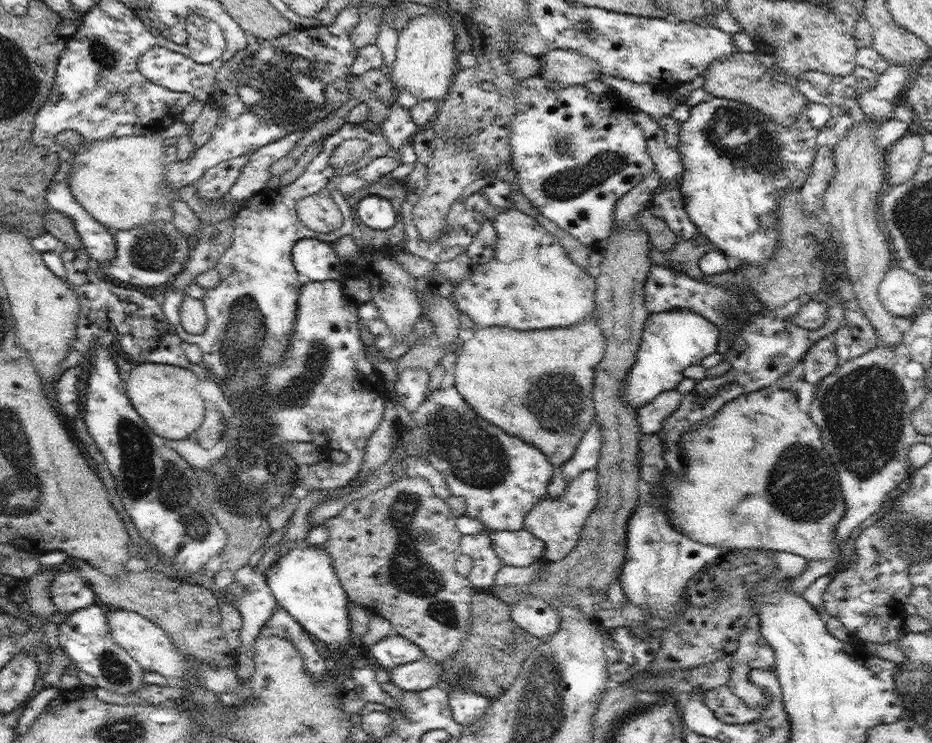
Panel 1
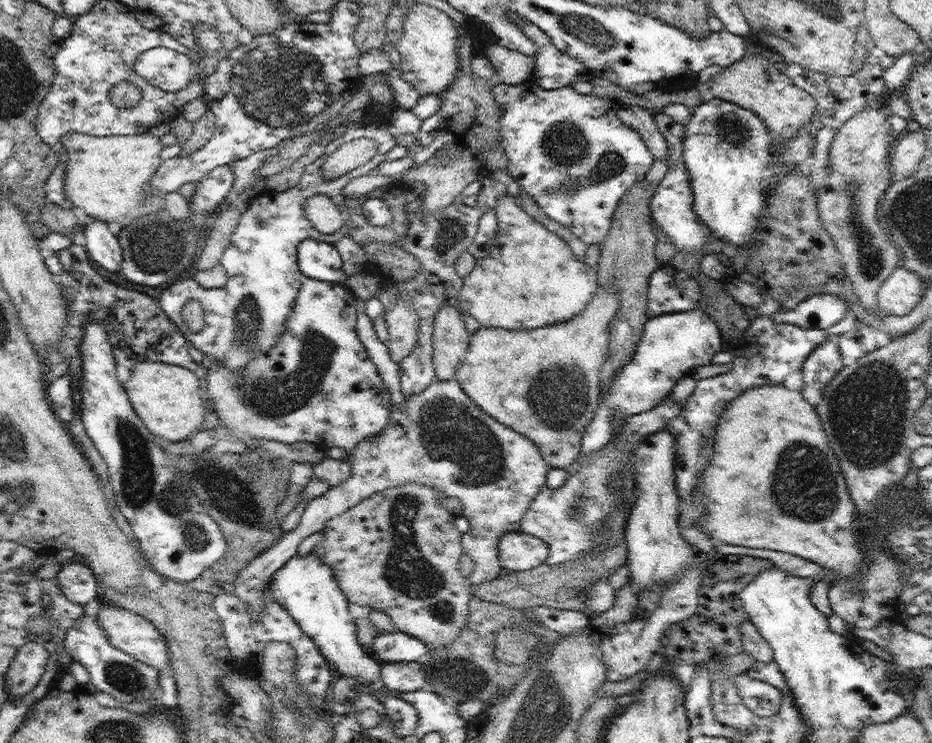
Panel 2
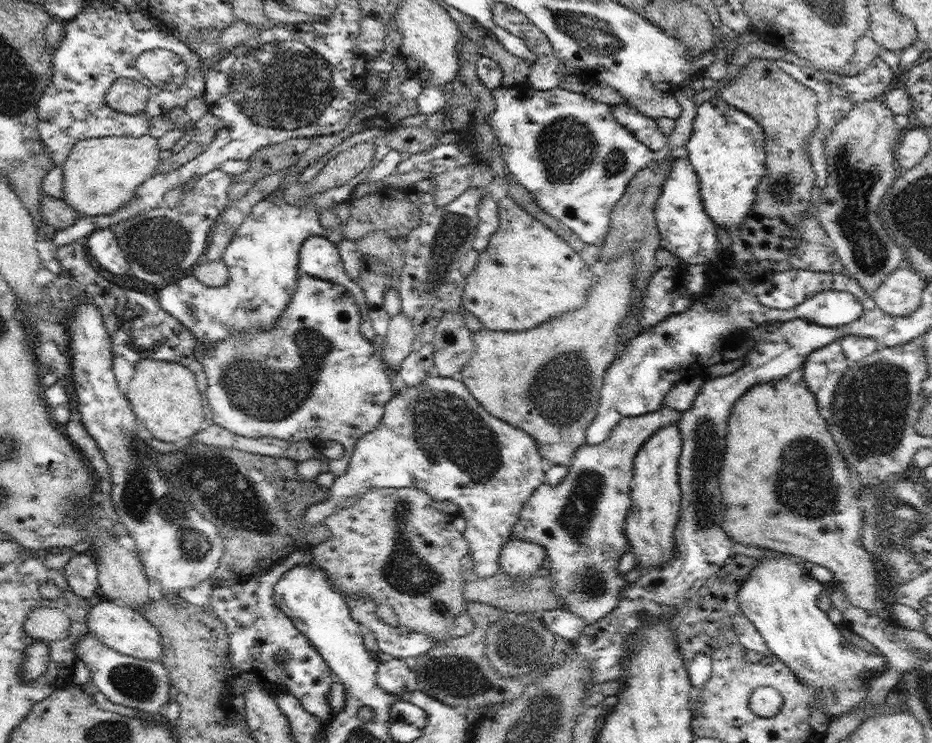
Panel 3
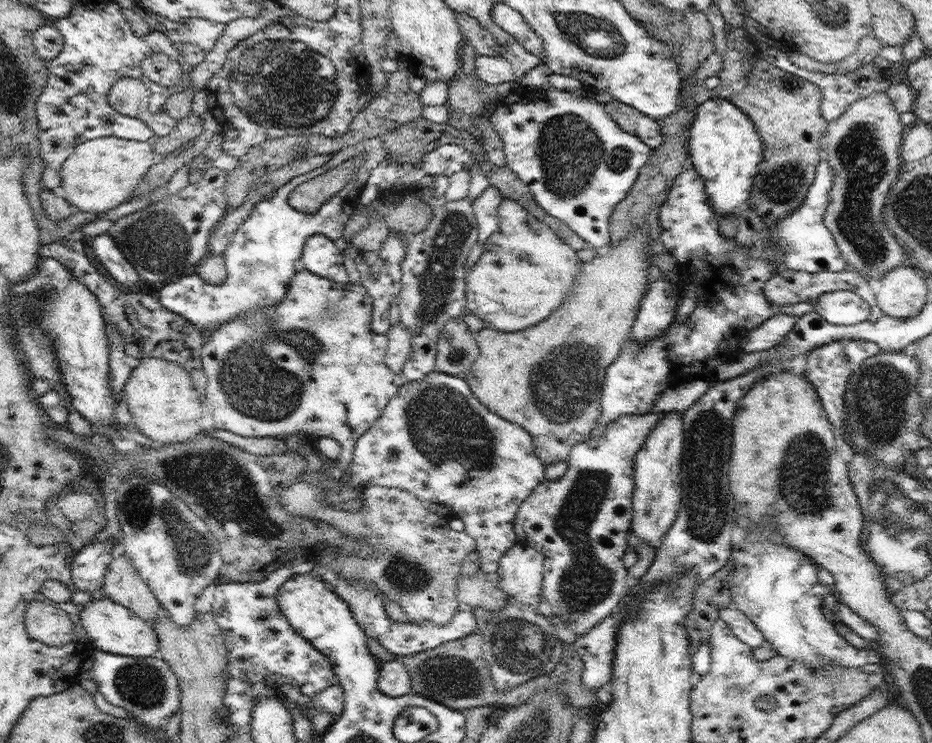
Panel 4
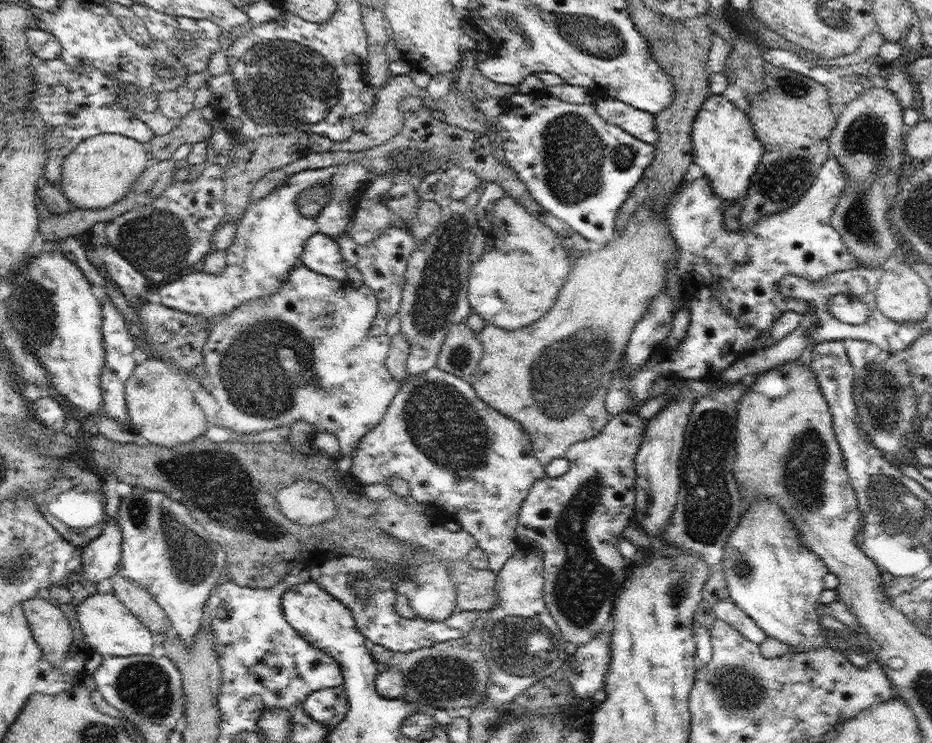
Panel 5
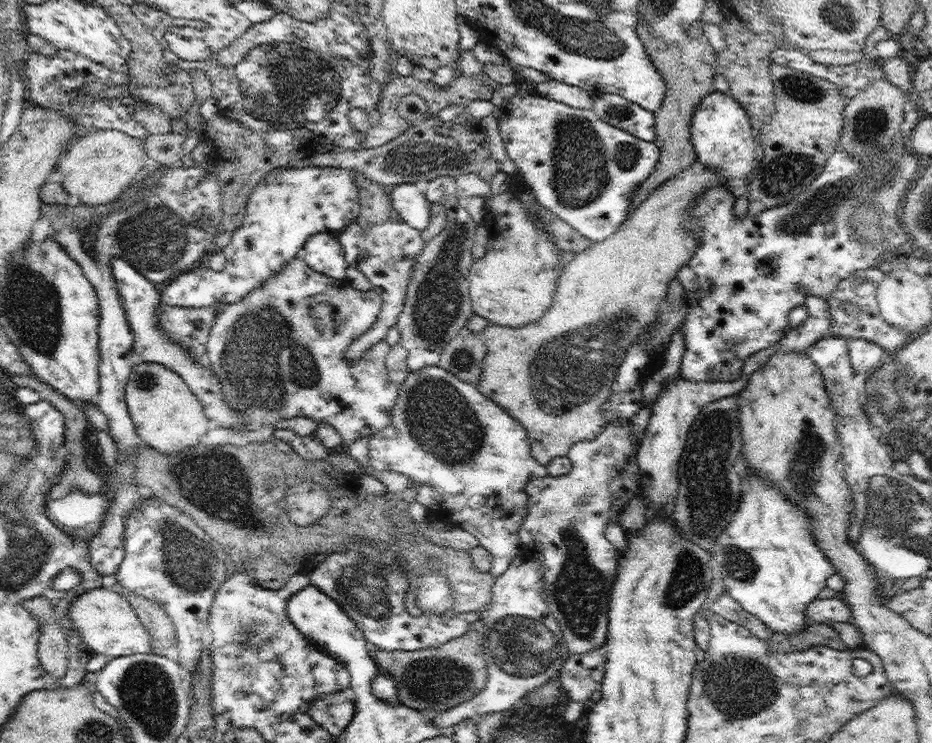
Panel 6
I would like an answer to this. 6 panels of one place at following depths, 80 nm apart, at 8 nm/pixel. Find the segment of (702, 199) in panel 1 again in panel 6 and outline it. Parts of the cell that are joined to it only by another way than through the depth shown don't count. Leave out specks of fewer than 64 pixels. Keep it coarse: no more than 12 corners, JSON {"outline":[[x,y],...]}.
{"outline":[[729,93],[707,94],[690,134],[697,162],[733,195],[753,178],[755,126]]}

